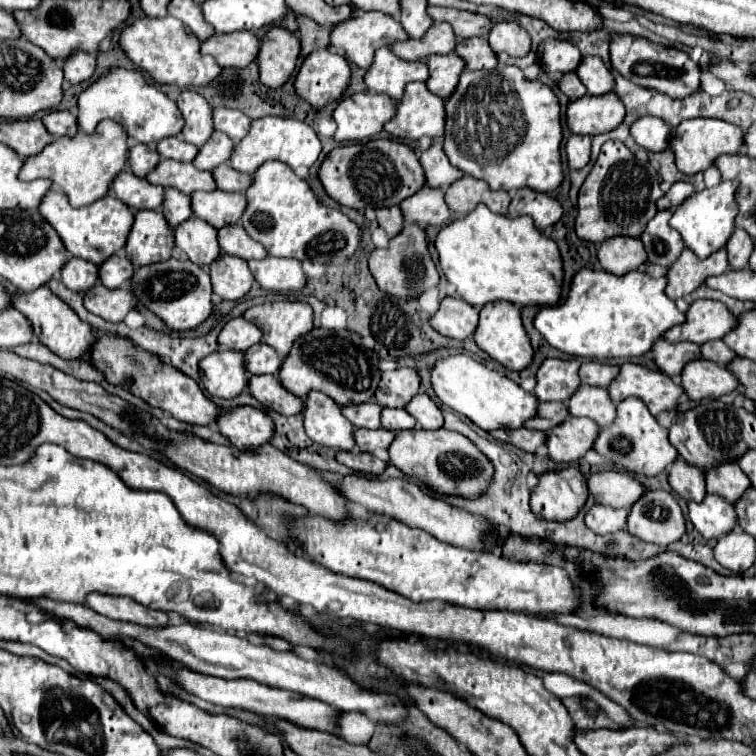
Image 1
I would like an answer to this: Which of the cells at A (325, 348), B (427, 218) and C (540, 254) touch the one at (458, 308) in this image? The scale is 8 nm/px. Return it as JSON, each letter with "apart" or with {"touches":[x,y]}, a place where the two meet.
{"A":"apart","B":"apart","C":{"touches":[467,302]}}

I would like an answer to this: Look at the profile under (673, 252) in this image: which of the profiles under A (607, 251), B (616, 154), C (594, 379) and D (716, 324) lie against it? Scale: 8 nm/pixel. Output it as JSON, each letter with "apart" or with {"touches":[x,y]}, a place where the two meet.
{"A":{"touches":[644,248]},"B":{"touches":[648,222]},"C":"apart","D":"apart"}

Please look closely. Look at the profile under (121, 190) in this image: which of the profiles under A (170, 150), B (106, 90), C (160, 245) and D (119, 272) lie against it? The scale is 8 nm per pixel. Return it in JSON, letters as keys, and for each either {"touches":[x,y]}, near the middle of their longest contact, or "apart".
{"A":"apart","B":"apart","C":{"touches":[148,209]},"D":"apart"}

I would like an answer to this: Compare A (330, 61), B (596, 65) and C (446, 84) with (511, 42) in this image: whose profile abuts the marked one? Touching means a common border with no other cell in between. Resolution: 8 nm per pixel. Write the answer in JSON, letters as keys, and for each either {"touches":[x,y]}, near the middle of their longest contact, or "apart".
{"A":"apart","B":"apart","C":"apart"}

